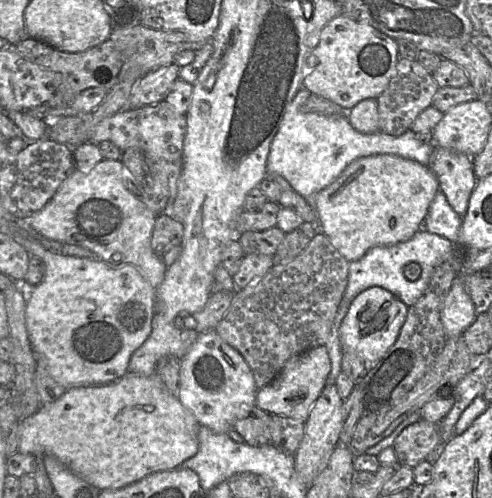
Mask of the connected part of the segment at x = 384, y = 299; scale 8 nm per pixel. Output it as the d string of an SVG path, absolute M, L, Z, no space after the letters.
M371 287L362 291L352 301L349 310L340 326L342 355L344 352L353 352L361 356L368 366L378 363L386 352L395 344L400 330L406 320L408 306L388 290L381 287Z

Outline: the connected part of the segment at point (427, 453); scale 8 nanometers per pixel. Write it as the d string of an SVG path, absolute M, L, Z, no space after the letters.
M421 418L399 434L393 448L398 464L413 469L421 461L430 459L431 453L440 444L440 423L428 422Z

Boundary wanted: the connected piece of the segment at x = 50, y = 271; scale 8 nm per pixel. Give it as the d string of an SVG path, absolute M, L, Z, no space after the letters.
M48 249L40 259L45 263L45 274L26 302L25 320L33 351L44 358L52 378L67 389L108 384L126 375L132 354L151 334L156 289L132 264L114 265Z

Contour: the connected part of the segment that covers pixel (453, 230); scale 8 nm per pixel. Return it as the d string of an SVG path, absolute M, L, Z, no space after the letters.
M437 191L422 228L457 244L461 224L462 217L451 208L443 192Z

